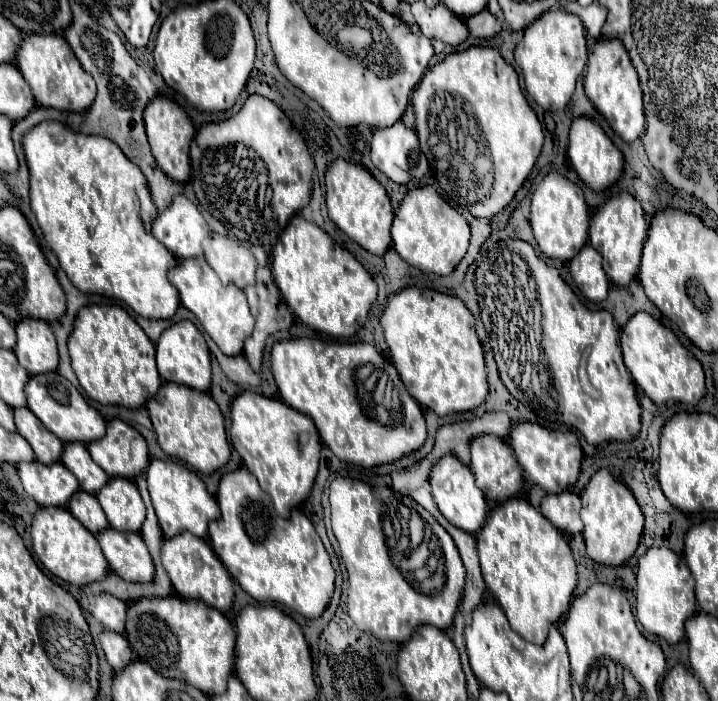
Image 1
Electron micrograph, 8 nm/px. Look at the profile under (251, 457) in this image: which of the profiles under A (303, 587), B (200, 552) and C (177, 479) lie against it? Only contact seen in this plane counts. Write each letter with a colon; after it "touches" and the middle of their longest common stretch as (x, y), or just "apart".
A: touches (269, 495)
B: apart
C: apart

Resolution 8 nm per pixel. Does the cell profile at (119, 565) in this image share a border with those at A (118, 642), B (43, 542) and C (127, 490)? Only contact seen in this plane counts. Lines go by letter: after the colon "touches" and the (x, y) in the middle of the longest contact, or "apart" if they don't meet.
A: apart
B: touches (102, 552)
C: touches (123, 531)

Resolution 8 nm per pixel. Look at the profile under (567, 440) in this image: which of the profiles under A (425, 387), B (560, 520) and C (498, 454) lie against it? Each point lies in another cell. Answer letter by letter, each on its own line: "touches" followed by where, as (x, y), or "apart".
A: apart
B: touches (557, 492)
C: touches (512, 451)

